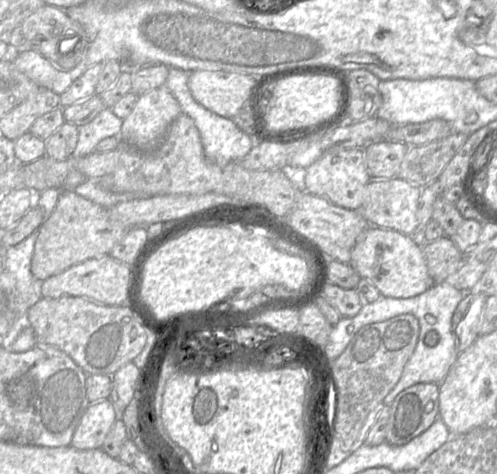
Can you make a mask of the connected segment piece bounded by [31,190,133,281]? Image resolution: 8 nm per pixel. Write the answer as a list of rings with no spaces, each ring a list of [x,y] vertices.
[[[60,190],[53,213],[38,229],[31,260],[31,272],[40,281],[57,275],[85,260],[108,255],[131,226],[123,224],[110,209],[100,206],[72,190]]]

